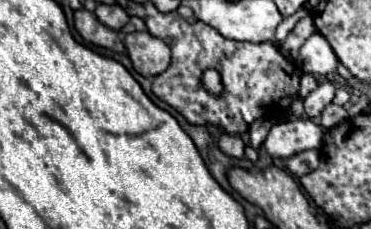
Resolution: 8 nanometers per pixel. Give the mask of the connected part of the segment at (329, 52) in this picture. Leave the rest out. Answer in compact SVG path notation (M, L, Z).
M314 32L300 46L296 60L304 72L312 72L312 74L336 72L336 64L338 64L338 58L336 58L332 46L318 32Z

